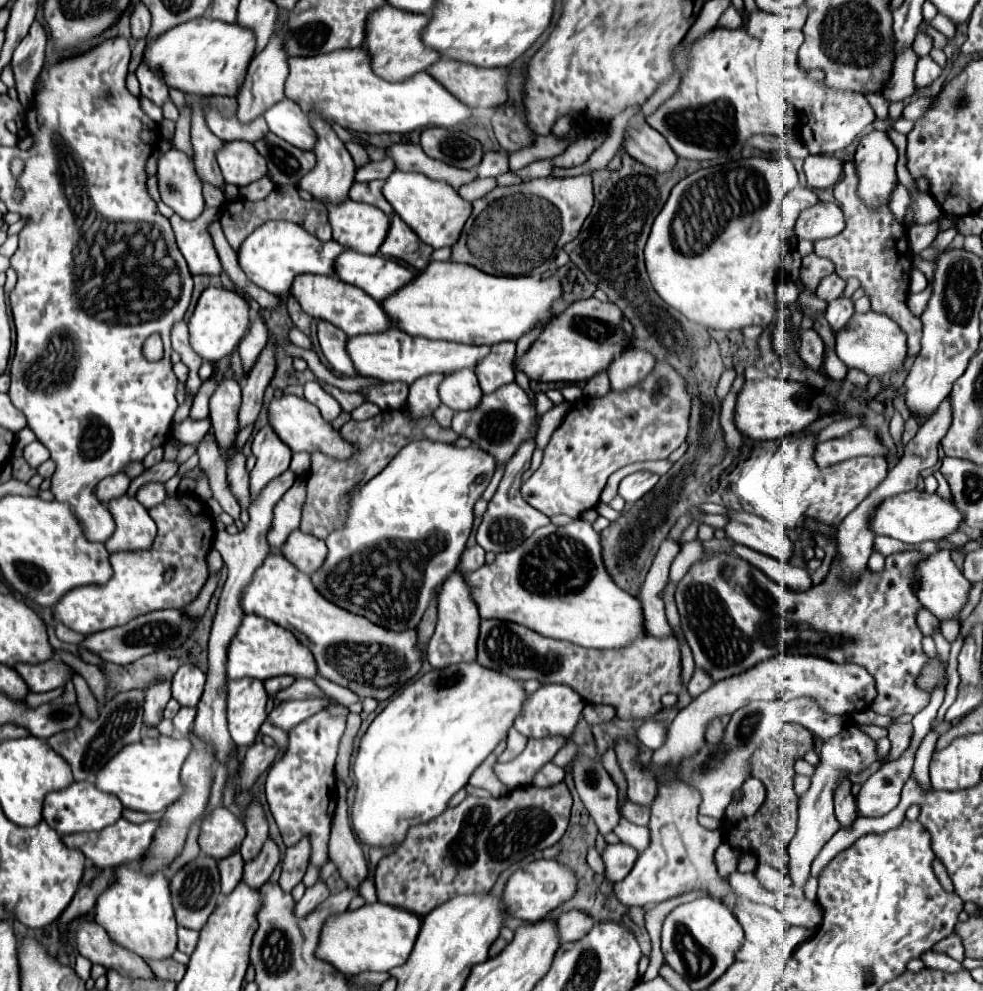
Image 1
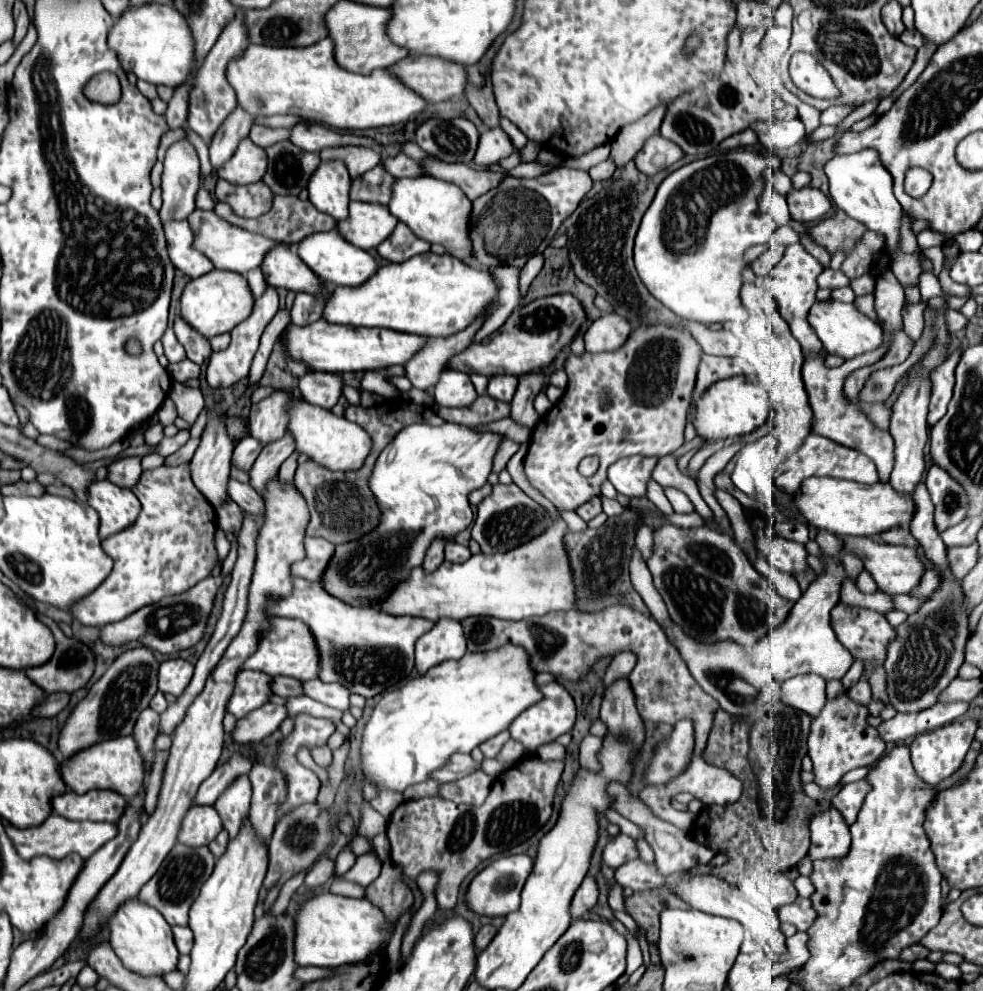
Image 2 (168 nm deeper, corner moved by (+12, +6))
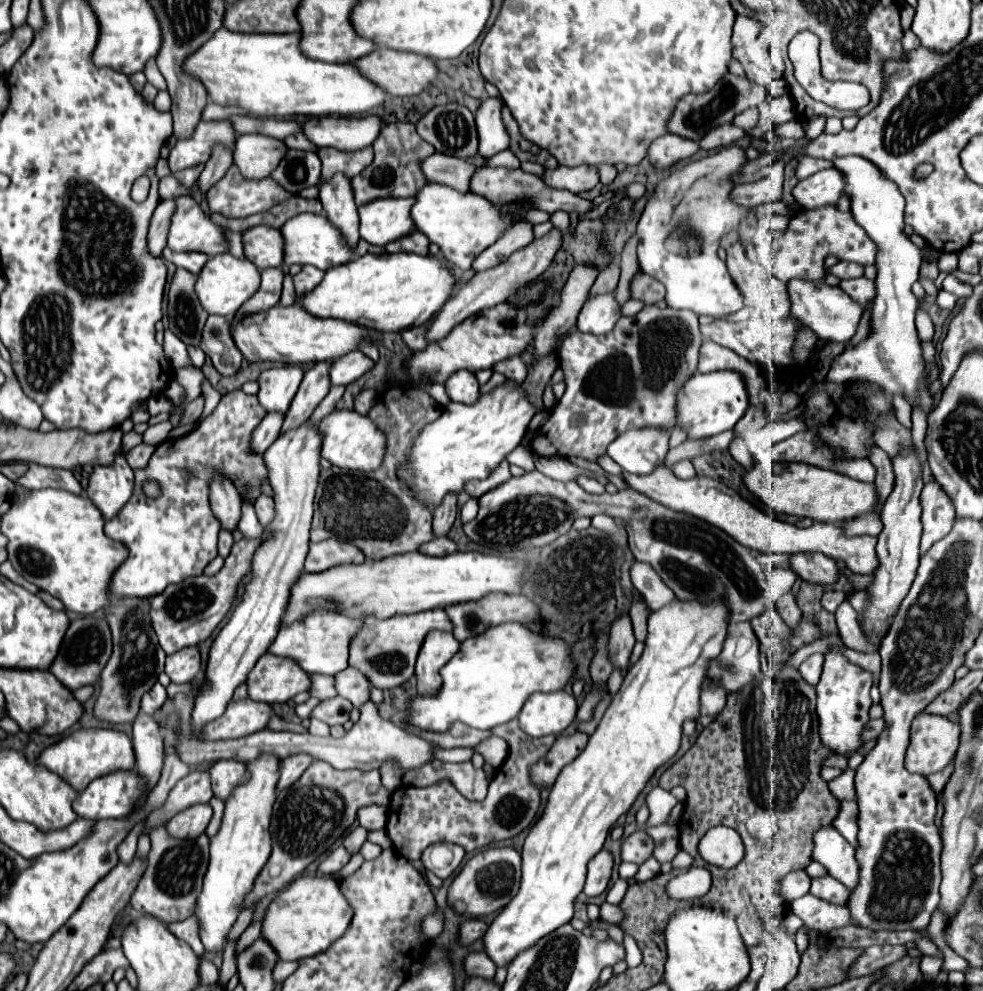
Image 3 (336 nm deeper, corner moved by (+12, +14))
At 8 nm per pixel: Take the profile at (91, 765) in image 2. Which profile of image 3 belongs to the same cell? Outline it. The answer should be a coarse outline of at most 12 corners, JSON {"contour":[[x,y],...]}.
{"contour":[[79,729],[39,755],[75,791],[131,771],[131,739]]}

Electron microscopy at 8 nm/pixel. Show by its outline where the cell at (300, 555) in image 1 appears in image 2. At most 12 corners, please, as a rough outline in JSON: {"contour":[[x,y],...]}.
{"contour":[[307,537],[307,557],[291,567],[295,577],[317,581],[335,545]]}

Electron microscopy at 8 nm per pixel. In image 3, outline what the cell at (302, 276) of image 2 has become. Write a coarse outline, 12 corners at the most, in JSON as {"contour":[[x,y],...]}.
{"contour":[[255,227],[243,235],[245,257],[263,271],[281,267],[279,229]]}

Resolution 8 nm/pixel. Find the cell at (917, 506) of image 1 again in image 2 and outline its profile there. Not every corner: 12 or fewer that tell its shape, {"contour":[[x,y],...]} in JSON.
{"contour":[[809,477],[791,503],[821,531],[877,537],[909,523],[889,483]]}

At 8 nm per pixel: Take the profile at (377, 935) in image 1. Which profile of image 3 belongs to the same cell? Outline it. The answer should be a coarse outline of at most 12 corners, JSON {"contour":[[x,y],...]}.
{"contour":[[297,877],[269,905],[281,961],[327,951],[353,909],[333,877]]}

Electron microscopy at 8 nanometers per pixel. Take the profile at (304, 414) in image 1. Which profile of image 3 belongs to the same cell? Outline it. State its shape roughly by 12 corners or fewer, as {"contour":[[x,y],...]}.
{"contour":[[335,409],[319,423],[321,457],[373,471],[385,435],[369,417]]}

